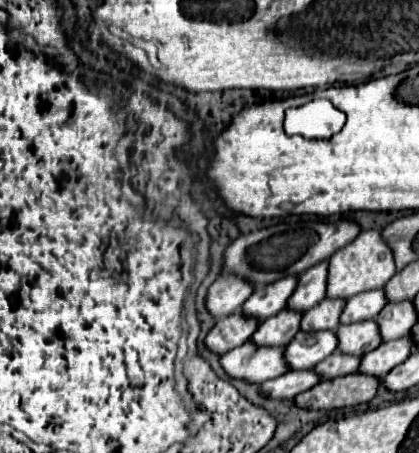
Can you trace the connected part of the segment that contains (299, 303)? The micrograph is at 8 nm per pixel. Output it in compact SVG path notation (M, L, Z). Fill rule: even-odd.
M322 261L314 265L314 269L308 269L306 273L300 275L298 287L292 293L288 307L302 313L312 309L318 301L326 297L326 281L328 281L328 261Z

